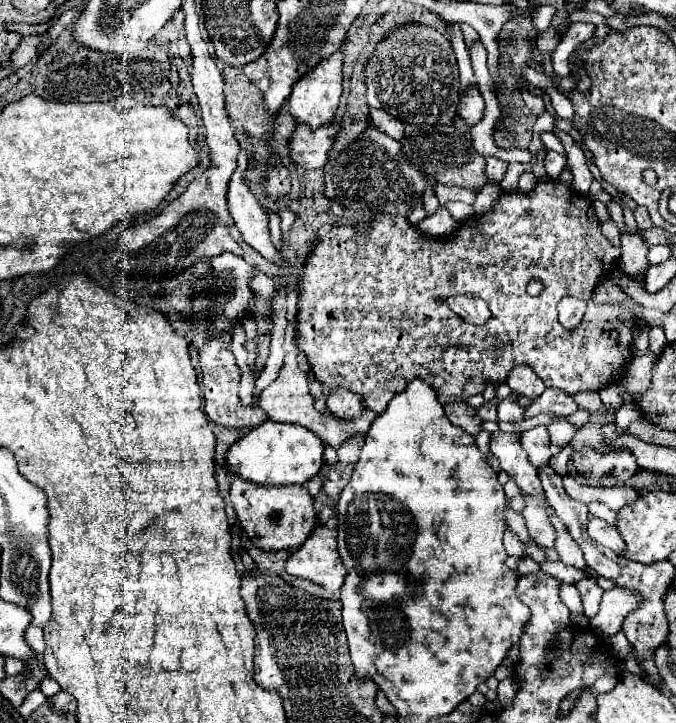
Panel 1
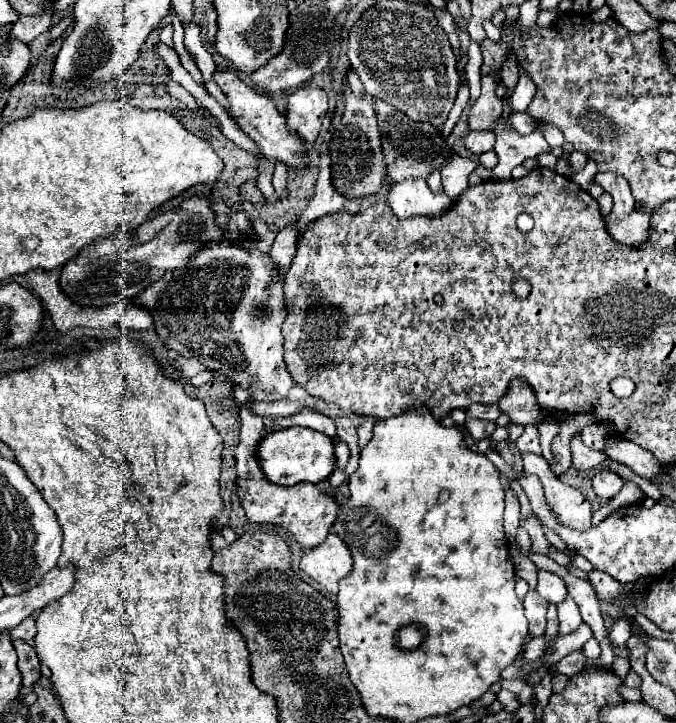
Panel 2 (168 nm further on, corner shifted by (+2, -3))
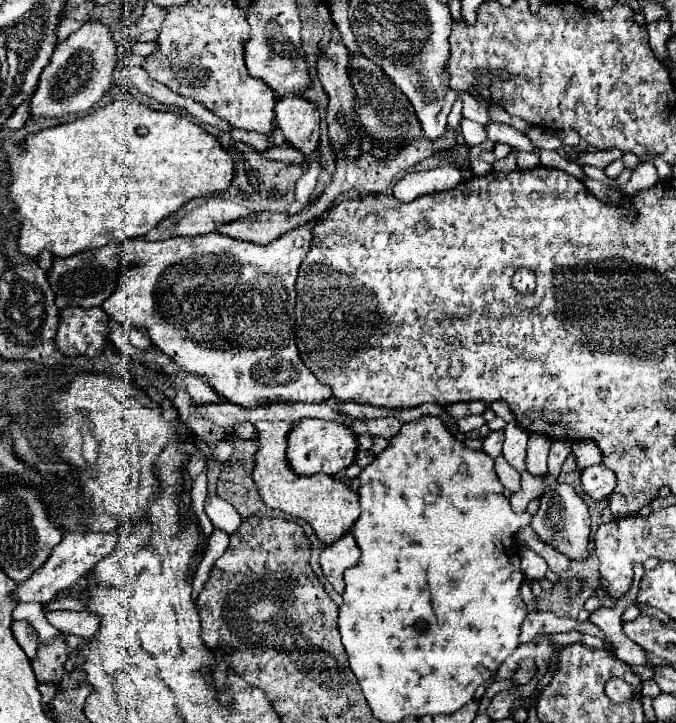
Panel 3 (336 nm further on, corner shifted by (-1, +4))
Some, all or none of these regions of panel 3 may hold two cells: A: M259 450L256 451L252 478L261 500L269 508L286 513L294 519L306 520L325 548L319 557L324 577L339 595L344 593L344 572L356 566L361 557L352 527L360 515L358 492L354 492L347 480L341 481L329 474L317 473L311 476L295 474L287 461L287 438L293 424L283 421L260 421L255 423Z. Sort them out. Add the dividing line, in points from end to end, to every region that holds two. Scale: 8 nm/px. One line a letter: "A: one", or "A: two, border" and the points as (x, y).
A: two, border (350, 532), (340, 536), (326, 547)

